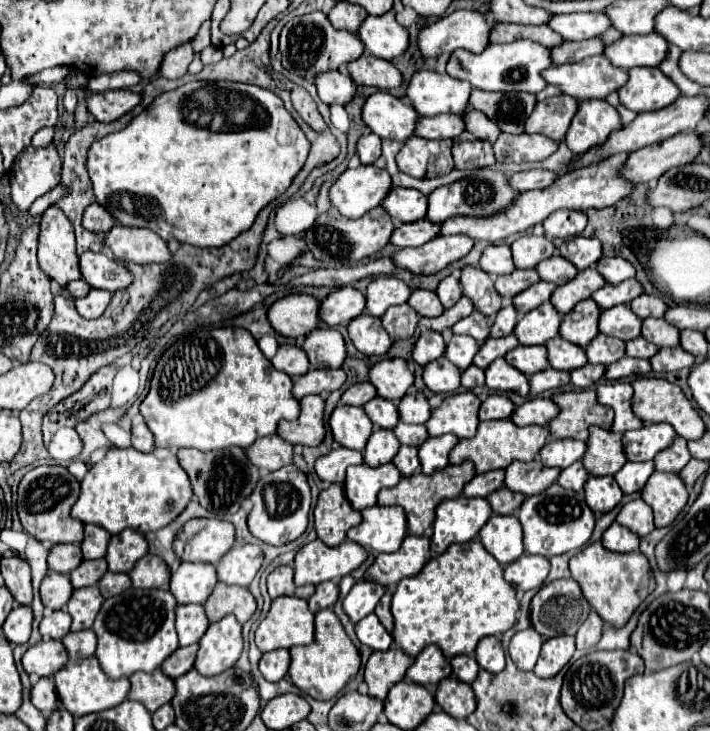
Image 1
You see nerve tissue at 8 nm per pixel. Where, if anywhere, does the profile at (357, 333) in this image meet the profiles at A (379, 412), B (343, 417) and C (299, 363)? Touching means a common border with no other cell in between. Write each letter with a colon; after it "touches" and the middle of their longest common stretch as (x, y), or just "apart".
A: apart
B: apart
C: apart

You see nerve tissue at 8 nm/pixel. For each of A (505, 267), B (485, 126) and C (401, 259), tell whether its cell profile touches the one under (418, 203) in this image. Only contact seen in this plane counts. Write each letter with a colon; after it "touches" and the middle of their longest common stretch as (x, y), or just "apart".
A: apart
B: apart
C: apart

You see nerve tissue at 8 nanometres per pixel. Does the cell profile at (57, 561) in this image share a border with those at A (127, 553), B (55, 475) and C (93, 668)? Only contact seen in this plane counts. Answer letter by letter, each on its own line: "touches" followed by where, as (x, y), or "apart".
A: apart
B: touches (64, 543)
C: apart

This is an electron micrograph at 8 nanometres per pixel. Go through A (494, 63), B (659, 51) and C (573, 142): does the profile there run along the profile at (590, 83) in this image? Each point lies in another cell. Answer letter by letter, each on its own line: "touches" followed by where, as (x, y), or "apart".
A: touches (541, 75)
B: touches (612, 63)
C: touches (591, 98)

